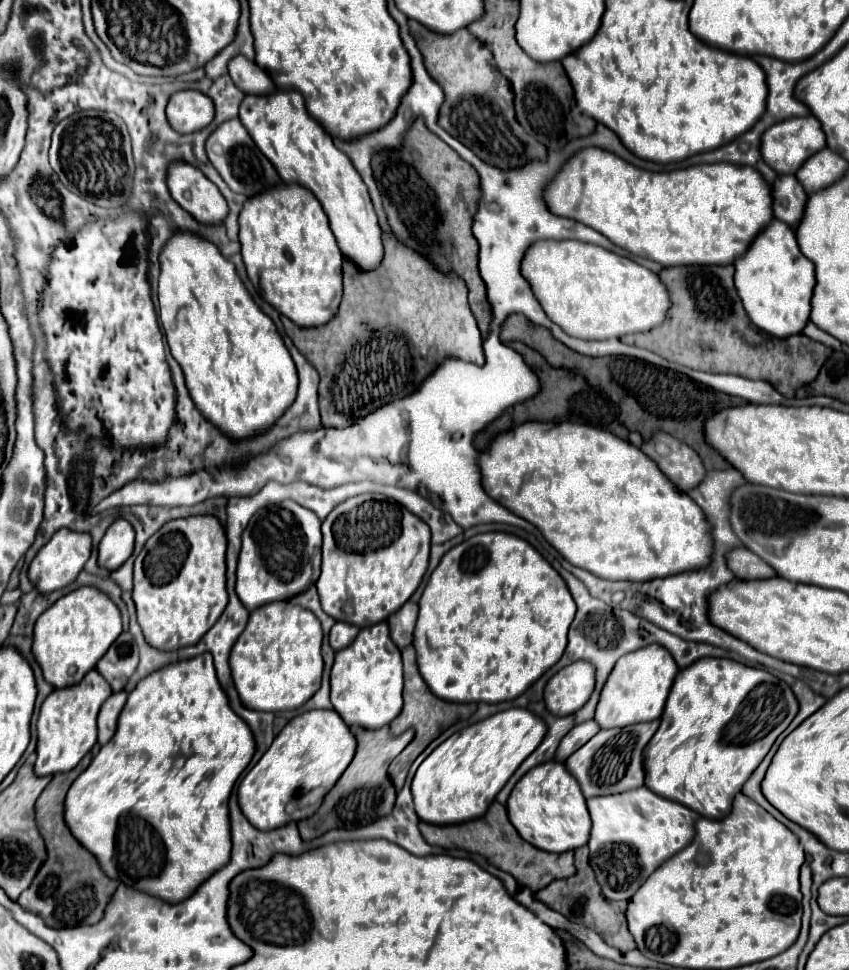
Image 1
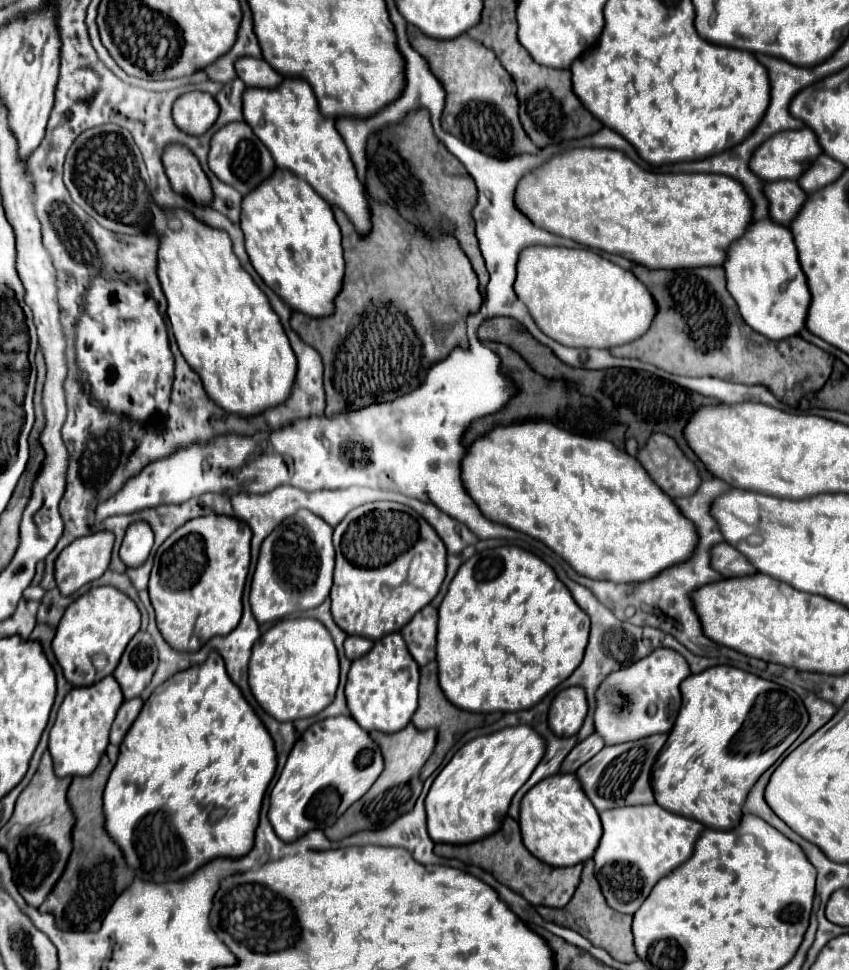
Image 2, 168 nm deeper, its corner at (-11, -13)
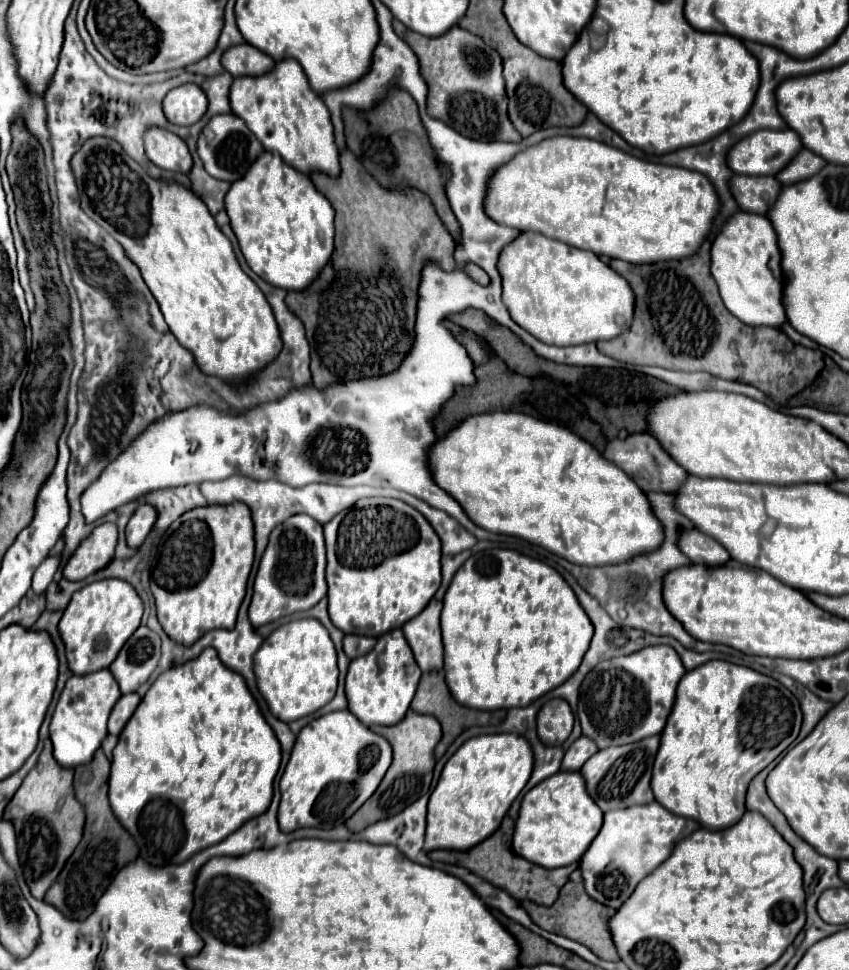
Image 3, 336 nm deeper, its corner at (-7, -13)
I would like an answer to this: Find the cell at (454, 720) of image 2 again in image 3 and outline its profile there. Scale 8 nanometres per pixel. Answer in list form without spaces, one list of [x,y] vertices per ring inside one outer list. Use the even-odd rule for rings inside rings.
[[[433,670],[433,672],[427,672],[427,674],[421,676],[417,694],[415,694],[413,702],[411,702],[411,710],[415,710],[417,714],[431,714],[431,716],[435,716],[435,718],[441,722],[441,726],[443,726],[443,738],[441,738],[441,742],[439,742],[437,748],[435,748],[435,758],[437,758],[437,760],[445,754],[445,750],[449,748],[449,744],[451,744],[465,728],[475,726],[475,724],[485,726],[485,724],[489,722],[489,712],[477,712],[477,710],[471,710],[471,708],[463,708],[463,706],[459,706],[459,704],[451,698],[449,688],[447,688],[447,684],[445,684],[443,670]]]

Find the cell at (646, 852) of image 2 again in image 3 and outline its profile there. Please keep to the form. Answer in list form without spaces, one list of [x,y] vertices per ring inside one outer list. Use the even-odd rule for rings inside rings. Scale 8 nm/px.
[[[659,802],[605,812],[601,832],[581,858],[581,872],[585,878],[587,894],[609,908],[619,910],[633,894],[637,884],[649,876],[651,870],[661,866],[671,856],[675,846],[697,828],[699,824],[695,820],[675,816]]]

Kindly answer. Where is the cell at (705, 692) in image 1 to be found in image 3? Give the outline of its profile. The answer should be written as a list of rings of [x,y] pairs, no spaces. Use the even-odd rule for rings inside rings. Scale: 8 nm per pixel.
[[[711,660],[687,672],[683,682],[677,686],[677,700],[661,734],[661,746],[653,762],[651,790],[655,800],[677,816],[697,820],[703,828],[725,830],[743,816],[749,782],[797,738],[799,728],[799,702],[783,684],[751,668],[723,660]]]

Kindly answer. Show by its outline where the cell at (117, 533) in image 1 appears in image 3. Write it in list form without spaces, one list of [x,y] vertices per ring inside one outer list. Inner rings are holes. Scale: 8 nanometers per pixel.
[[[141,504],[141,506],[135,510],[135,514],[131,516],[131,520],[129,520],[127,528],[125,528],[127,546],[133,548],[133,550],[137,550],[137,548],[145,542],[145,538],[149,536],[155,520],[157,520],[155,508],[149,506],[149,504]]]

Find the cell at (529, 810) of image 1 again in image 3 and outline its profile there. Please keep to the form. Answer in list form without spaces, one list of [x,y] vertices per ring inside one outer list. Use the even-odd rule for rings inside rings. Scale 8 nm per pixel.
[[[559,772],[533,786],[521,800],[513,834],[513,850],[525,860],[543,868],[561,868],[579,862],[603,824],[603,812],[585,790],[579,772]]]

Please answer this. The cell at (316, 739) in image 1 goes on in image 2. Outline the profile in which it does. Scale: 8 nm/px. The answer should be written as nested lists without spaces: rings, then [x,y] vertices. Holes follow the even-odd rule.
[[[335,716],[311,724],[295,742],[271,790],[269,820],[277,836],[285,842],[293,842],[309,830],[333,826],[337,818],[373,786],[381,772],[381,748],[351,716]]]

